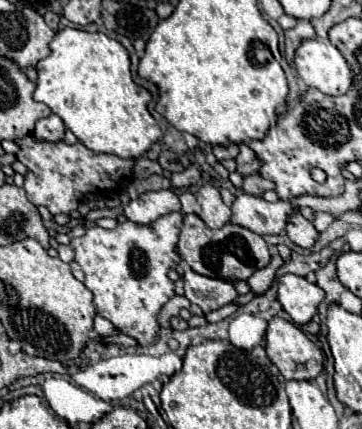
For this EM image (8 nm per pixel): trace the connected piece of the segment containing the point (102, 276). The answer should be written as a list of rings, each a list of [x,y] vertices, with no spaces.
[[[170,213],[150,225],[126,221],[116,229],[90,227],[82,237],[70,241],[76,263],[86,275],[84,285],[94,293],[98,315],[106,317],[120,333],[134,337],[138,345],[158,341],[158,313],[164,303],[174,297],[174,283],[168,279],[168,269],[180,263],[180,255],[176,253],[180,227],[182,213]]]

